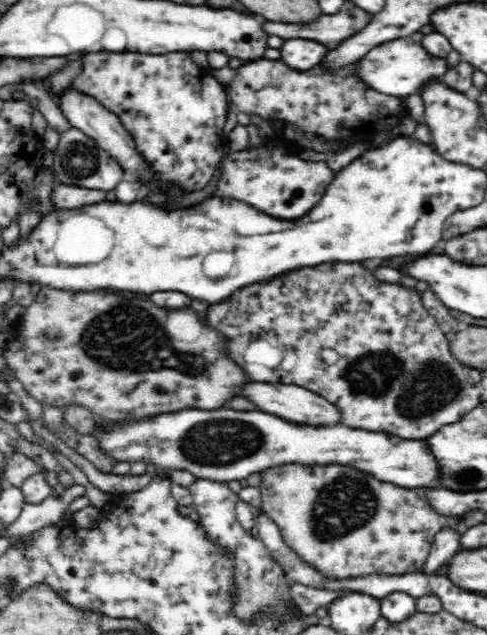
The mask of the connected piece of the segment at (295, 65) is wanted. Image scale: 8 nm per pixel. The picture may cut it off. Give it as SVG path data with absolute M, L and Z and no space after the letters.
M290 39L284 41L280 51L282 51L281 57L284 64L295 70L306 71L319 65L320 55L324 55L324 51L328 49L316 41Z

